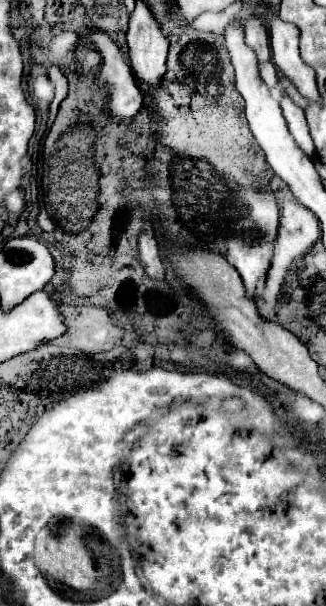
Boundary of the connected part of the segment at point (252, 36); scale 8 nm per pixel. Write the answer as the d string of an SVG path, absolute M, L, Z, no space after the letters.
M248 16L244 20L244 30L246 30L246 44L254 48L256 56L260 62L270 60L270 40L266 34L266 24L258 16Z

